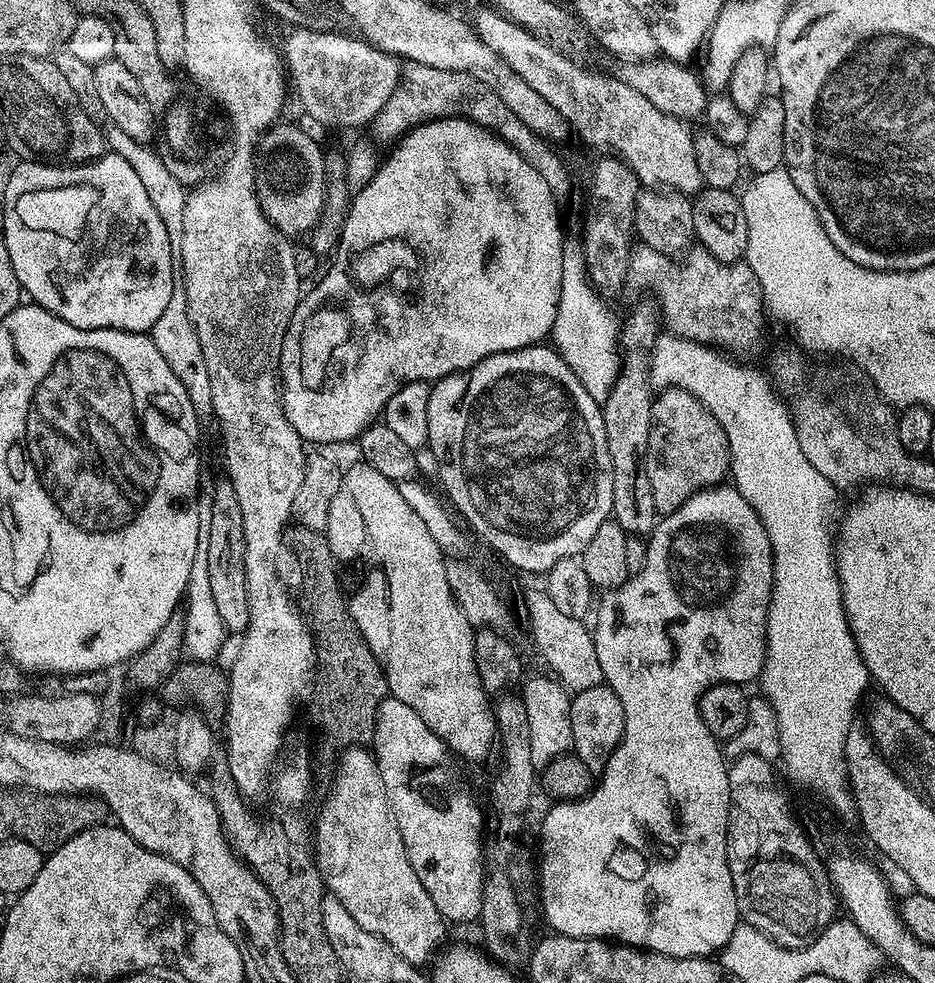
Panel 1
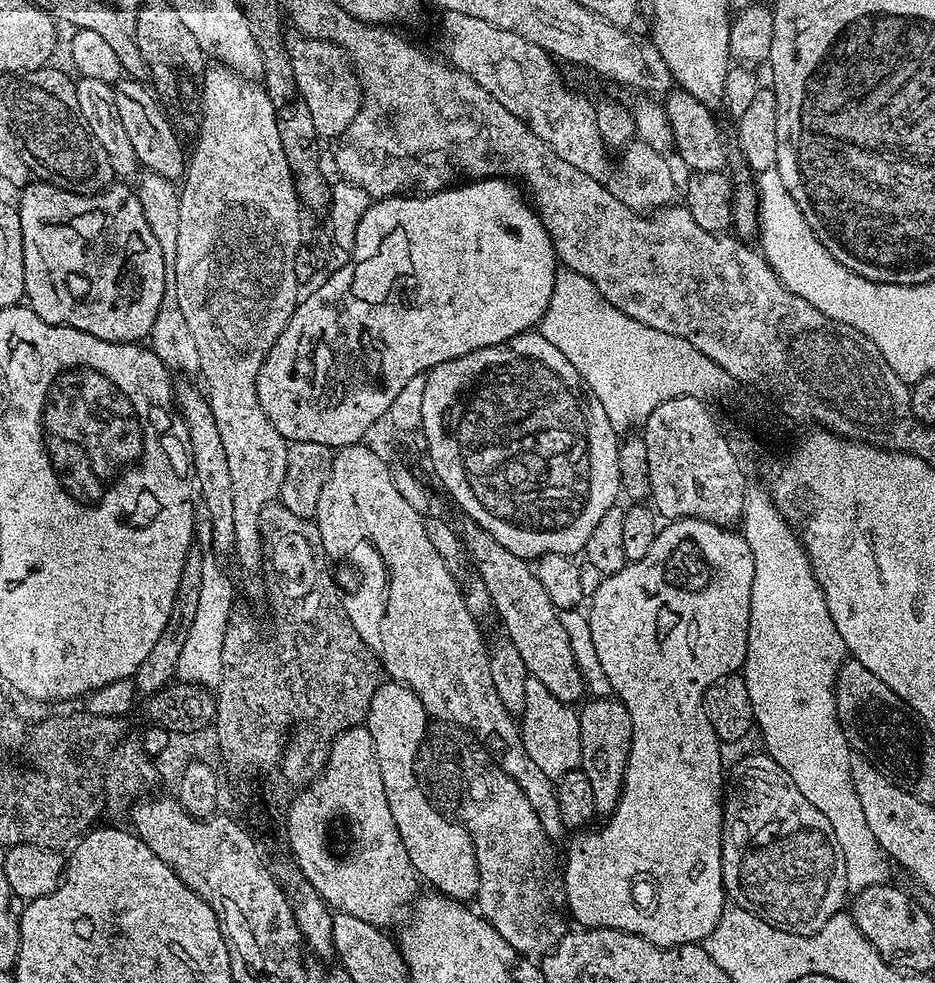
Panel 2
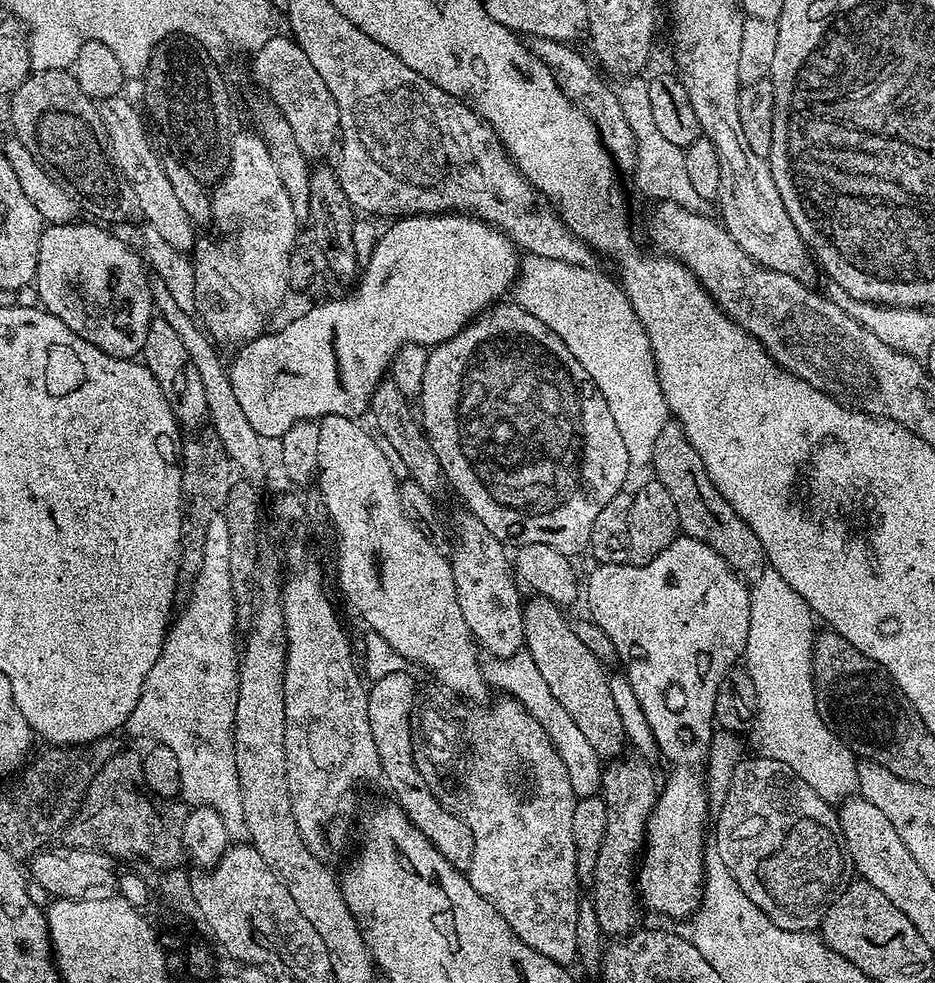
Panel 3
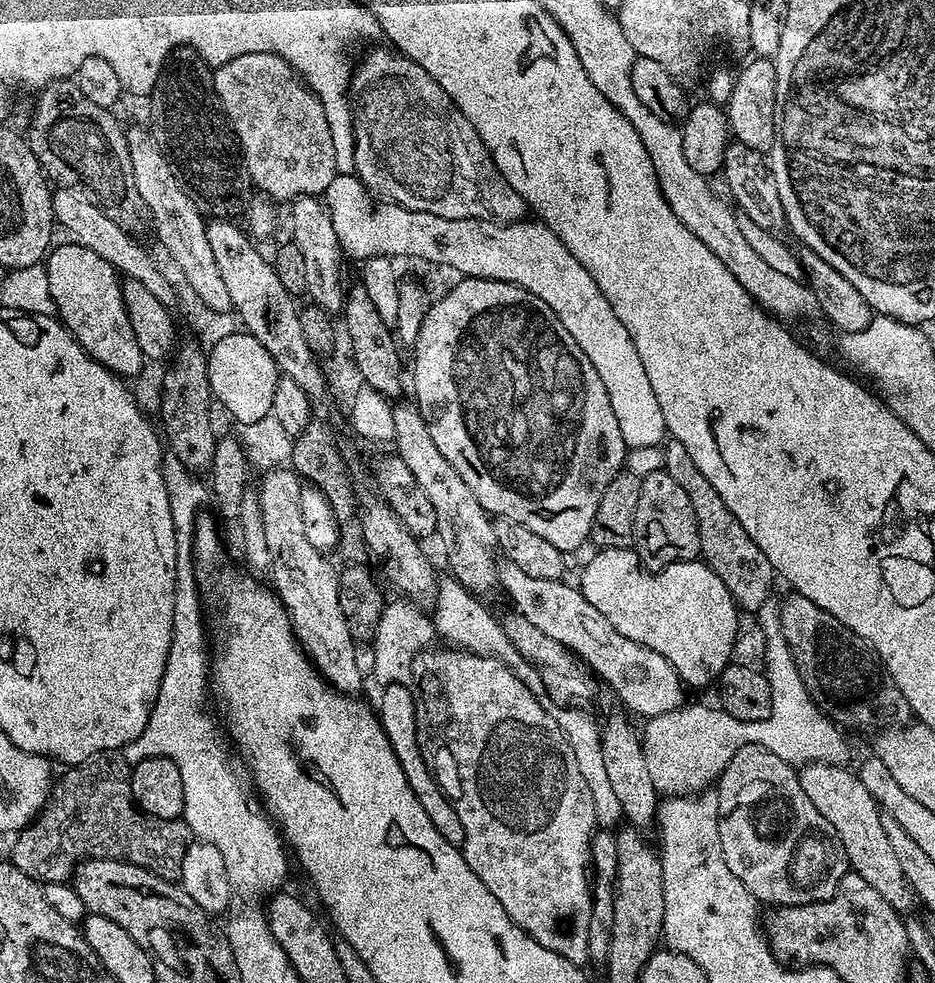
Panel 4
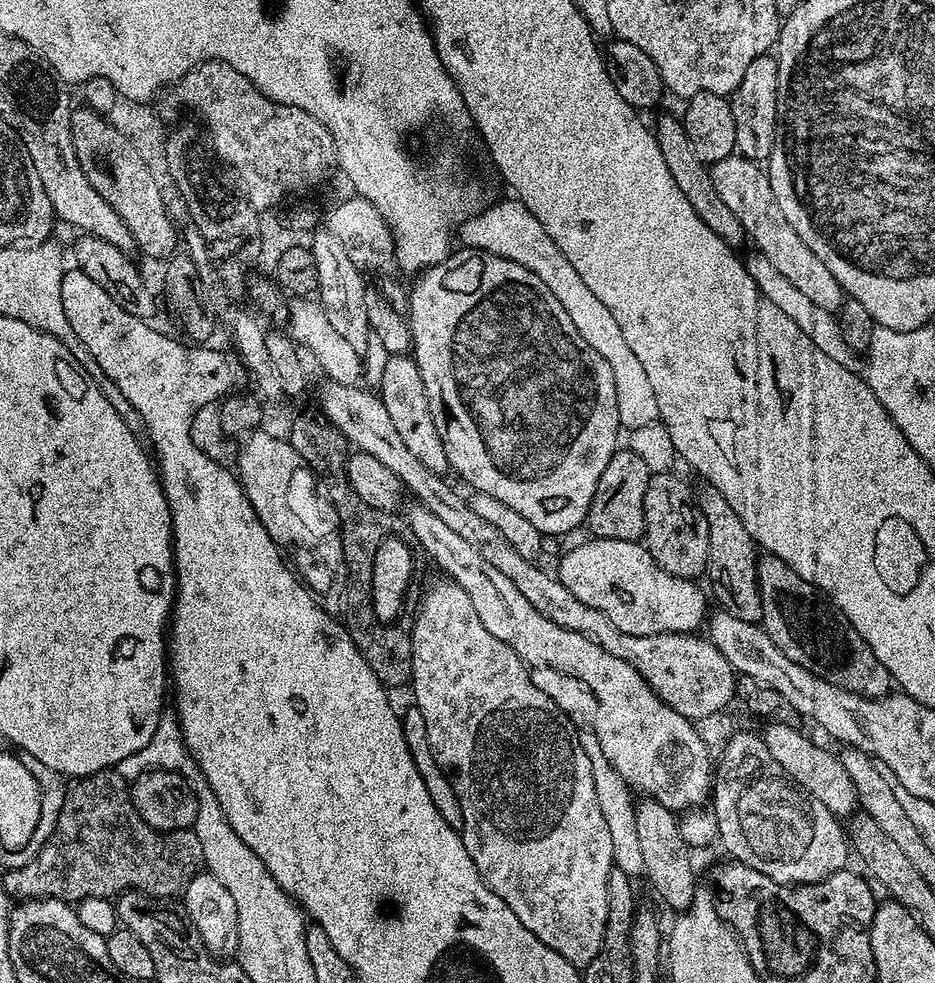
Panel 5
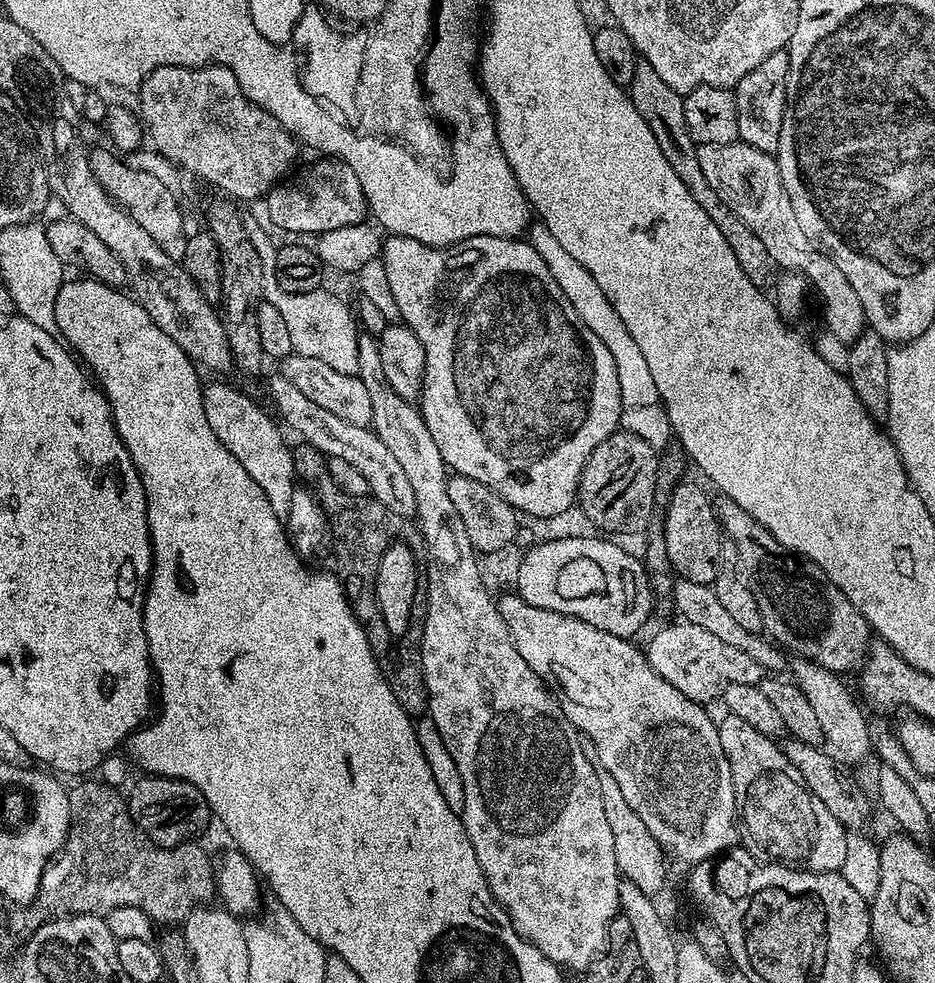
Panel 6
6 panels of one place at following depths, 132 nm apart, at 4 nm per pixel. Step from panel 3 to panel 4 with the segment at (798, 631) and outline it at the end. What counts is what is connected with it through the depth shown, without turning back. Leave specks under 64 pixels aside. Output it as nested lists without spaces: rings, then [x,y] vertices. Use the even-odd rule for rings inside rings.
[[[775,603],[763,604],[758,613],[760,628],[764,631],[764,664],[762,671],[770,682],[770,698],[772,712],[762,722],[742,722],[723,710],[716,712],[691,712],[688,706],[675,708],[673,712],[647,717],[645,728],[642,728],[642,743],[646,754],[646,767],[650,770],[650,778],[654,778],[657,793],[665,797],[699,794],[709,787],[724,772],[725,766],[742,750],[742,746],[756,744],[759,748],[770,750],[770,754],[778,754],[787,764],[803,766],[805,764],[839,764],[847,765],[848,744],[844,741],[845,733],[833,724],[813,702],[808,688],[798,674],[796,659],[792,657],[790,646],[780,629],[780,610]]]

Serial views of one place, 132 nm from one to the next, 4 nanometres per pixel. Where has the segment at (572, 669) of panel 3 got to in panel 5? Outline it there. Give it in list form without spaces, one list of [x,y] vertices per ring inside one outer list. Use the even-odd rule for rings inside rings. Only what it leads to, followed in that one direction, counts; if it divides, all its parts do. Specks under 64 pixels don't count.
[[[640,798],[635,801],[634,830],[638,830],[638,846],[642,853],[643,875],[648,876],[654,891],[664,904],[675,910],[686,910],[698,898],[696,872],[692,869],[692,856],[688,843],[682,838],[677,813],[656,800]]]

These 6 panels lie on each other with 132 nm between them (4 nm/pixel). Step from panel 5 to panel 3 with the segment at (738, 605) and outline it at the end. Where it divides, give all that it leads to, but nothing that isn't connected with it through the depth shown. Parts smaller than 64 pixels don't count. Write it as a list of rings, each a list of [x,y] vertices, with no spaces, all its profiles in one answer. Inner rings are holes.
[[[669,422],[662,426],[662,434],[658,434],[654,442],[650,468],[656,471],[653,472],[655,479],[660,480],[670,492],[677,506],[677,522],[683,535],[710,546],[710,550],[718,553],[741,578],[755,578],[765,571],[766,561],[758,534],[754,534],[734,506],[730,506],[730,502],[718,494],[714,482],[710,482],[710,474],[706,474],[706,466],[702,466],[702,458],[698,458],[698,450],[690,446],[680,424]]]

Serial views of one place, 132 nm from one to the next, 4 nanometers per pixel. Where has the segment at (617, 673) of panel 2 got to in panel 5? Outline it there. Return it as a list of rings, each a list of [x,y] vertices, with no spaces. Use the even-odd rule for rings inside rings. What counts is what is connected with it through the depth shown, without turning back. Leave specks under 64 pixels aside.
[[[588,538],[585,544],[572,548],[560,560],[558,575],[562,586],[578,598],[586,606],[598,610],[618,630],[626,634],[662,634],[663,632],[682,632],[692,634],[696,628],[705,623],[709,615],[709,597],[699,588],[695,579],[684,579],[671,576],[666,570],[660,569],[654,558],[643,543],[635,540],[597,540]]]

